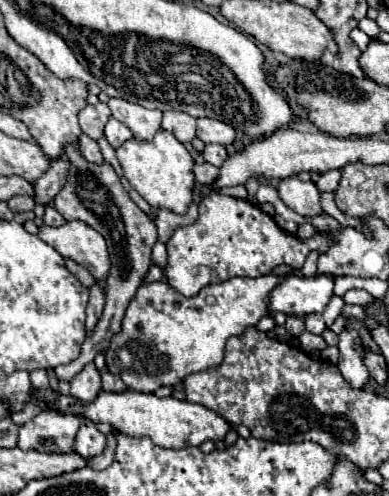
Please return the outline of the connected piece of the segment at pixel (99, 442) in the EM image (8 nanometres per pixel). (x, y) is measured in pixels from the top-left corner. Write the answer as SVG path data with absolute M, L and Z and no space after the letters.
M82 422L76 440L74 440L74 450L82 454L84 458L98 456L106 446L106 438L98 432L98 428L92 422Z

